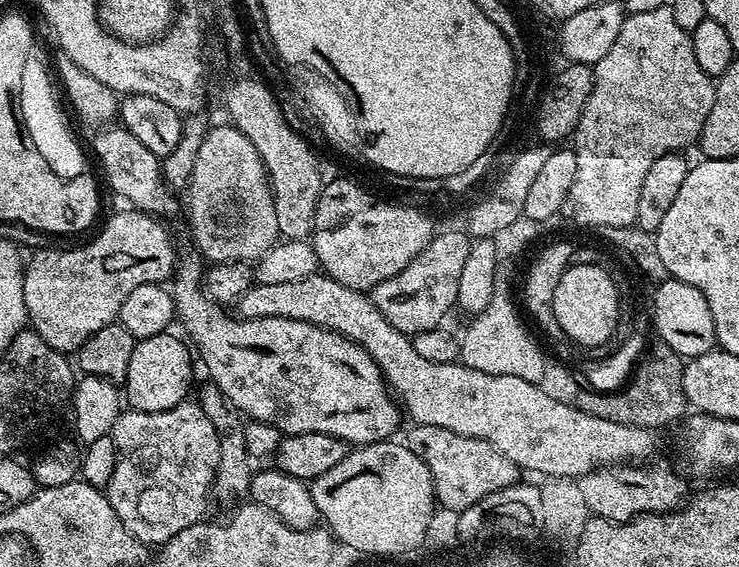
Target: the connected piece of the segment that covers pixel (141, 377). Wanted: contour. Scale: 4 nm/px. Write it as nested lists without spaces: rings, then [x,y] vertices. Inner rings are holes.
[[[165,334],[137,340],[134,354],[130,354],[130,370],[126,381],[126,400],[137,412],[161,412],[185,403],[192,384],[192,356],[183,339]],[[188,348],[189,352],[188,353]],[[128,388],[128,392],[127,392]]]

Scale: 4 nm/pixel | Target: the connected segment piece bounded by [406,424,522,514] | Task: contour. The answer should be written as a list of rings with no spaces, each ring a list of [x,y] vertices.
[[[412,424],[409,427],[406,443],[410,451],[418,454],[432,475],[432,485],[436,488],[436,499],[439,507],[449,508],[452,514],[458,514],[478,501],[486,499],[490,494],[500,492],[503,488],[513,487],[522,476],[502,450],[490,446],[482,438],[470,438],[462,434],[454,434],[454,430],[446,430],[442,426],[429,424]]]

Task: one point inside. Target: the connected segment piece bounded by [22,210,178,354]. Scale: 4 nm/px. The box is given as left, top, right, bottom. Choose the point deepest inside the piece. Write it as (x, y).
(69, 293)

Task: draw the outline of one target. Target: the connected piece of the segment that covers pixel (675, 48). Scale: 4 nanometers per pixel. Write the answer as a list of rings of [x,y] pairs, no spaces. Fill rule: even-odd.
[[[668,6],[625,15],[622,30],[618,30],[618,38],[614,38],[614,46],[610,46],[610,51],[592,68],[590,98],[586,98],[582,118],[578,118],[574,133],[578,174],[574,174],[574,186],[570,186],[570,194],[566,194],[563,219],[593,230],[635,225],[638,194],[642,194],[642,181],[654,158],[662,158],[667,152],[680,152],[687,144],[695,145],[715,97],[713,77],[698,66],[691,35],[674,22]]]

